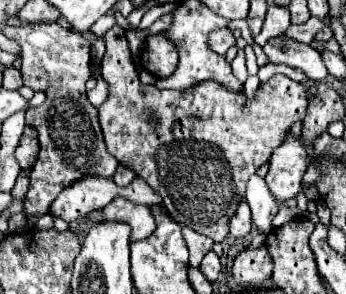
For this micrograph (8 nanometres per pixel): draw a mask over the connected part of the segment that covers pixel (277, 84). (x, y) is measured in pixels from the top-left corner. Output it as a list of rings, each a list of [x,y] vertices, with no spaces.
[[[115,25],[103,37],[107,51],[101,61],[101,77],[109,85],[107,101],[97,109],[99,125],[107,151],[125,167],[131,167],[137,177],[145,179],[151,189],[161,195],[163,207],[179,223],[197,233],[223,241],[229,235],[229,219],[235,213],[239,201],[243,201],[249,177],[269,161],[273,149],[281,145],[285,133],[293,123],[305,117],[307,89],[285,75],[273,75],[267,83],[261,83],[255,97],[247,99],[245,93],[231,93],[215,81],[199,83],[185,91],[157,89],[155,85],[143,85],[131,59],[131,51],[125,39],[125,31]]]

